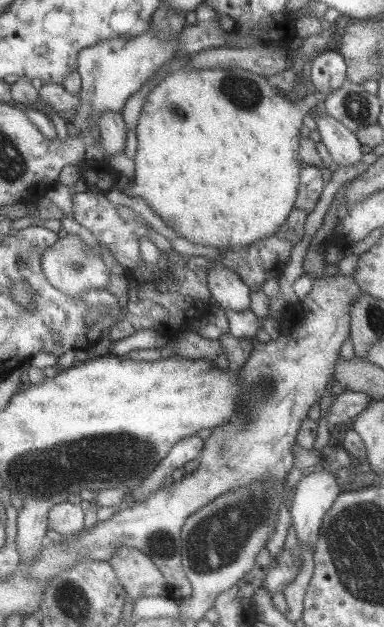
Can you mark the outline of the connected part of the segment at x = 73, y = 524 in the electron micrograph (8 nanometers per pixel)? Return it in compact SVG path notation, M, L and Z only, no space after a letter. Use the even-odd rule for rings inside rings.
M76 501L59 502L50 508L49 528L63 536L75 535L83 529L83 515L84 510Z

